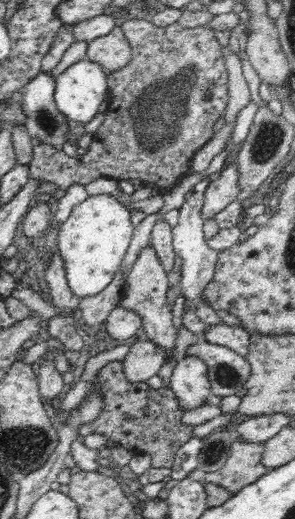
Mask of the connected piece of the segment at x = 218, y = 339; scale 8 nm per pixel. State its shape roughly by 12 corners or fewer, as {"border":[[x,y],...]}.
{"border":[[226,323],[207,325],[202,340],[245,357],[251,332]]}

